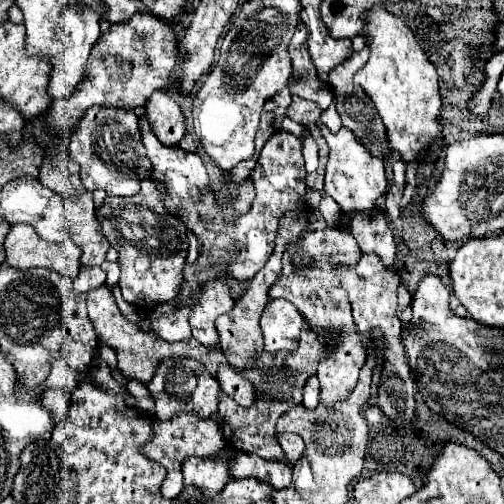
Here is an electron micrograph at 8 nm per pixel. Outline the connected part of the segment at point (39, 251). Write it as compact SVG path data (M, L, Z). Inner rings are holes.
M14 224L4 242L6 262L12 268L50 268L68 278L78 276L82 250L68 238L62 244L42 240L30 224Z

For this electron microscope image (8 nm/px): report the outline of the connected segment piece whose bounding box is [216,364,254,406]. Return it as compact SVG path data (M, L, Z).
M229 364L219 366L216 380L222 392L234 398L240 406L250 406L250 402L254 402L254 390L250 390L250 382L234 372Z

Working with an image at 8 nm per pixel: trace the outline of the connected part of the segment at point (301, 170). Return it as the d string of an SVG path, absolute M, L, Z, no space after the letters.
M146 114L138 116L138 128L142 144L146 146L148 158L152 162L152 180L164 184L166 204L170 206L170 210L174 210L174 214L182 218L182 222L186 222L186 226L200 238L204 246L204 254L198 258L198 262L186 264L180 296L192 294L198 302L198 286L202 286L202 282L208 282L208 278L228 280L232 276L238 282L252 280L254 274L268 262L270 254L274 252L278 220L286 212L298 212L306 206L306 168L300 140L286 130L278 130L274 132L274 136L270 136L252 172L252 182L256 186L254 204L250 212L234 216L232 210L220 210L214 202L214 196L208 192L210 180L200 156L186 152L178 146L162 144L154 136Z

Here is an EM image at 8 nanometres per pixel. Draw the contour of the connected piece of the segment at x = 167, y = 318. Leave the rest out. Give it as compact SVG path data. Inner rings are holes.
M172 302L156 306L150 310L148 318L152 322L152 328L156 330L156 336L166 340L166 342L176 342L176 340L188 340L192 338L190 334L190 324L188 324L188 312L190 308L176 310Z

